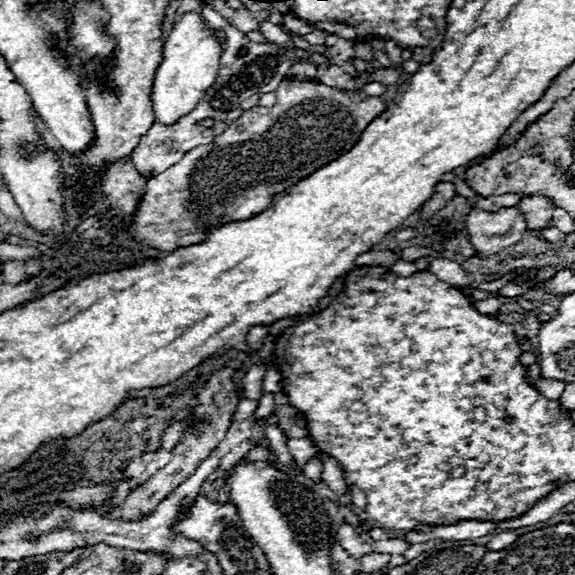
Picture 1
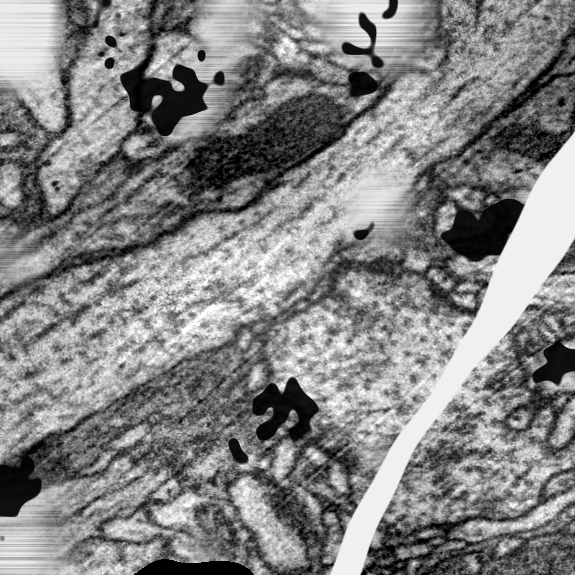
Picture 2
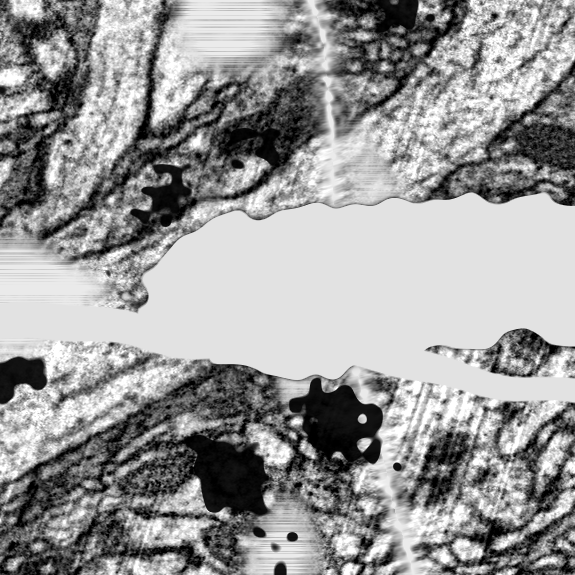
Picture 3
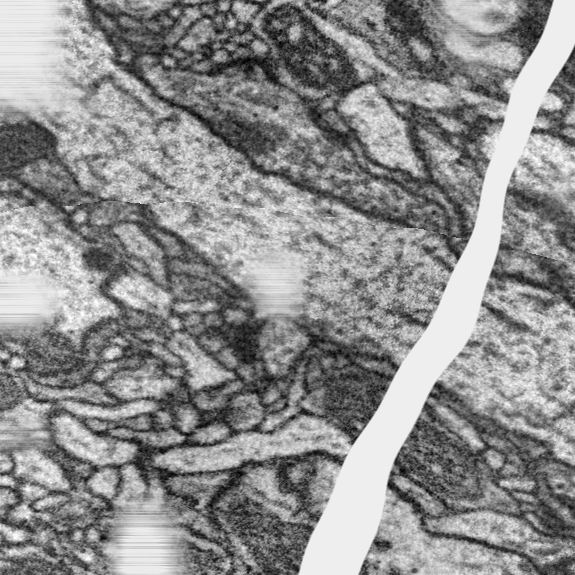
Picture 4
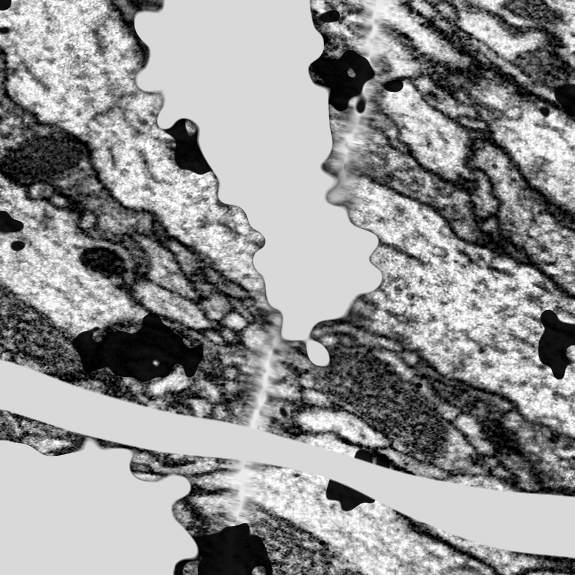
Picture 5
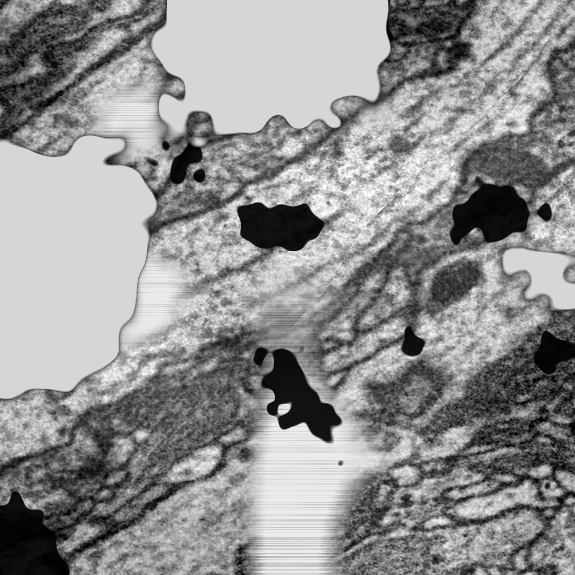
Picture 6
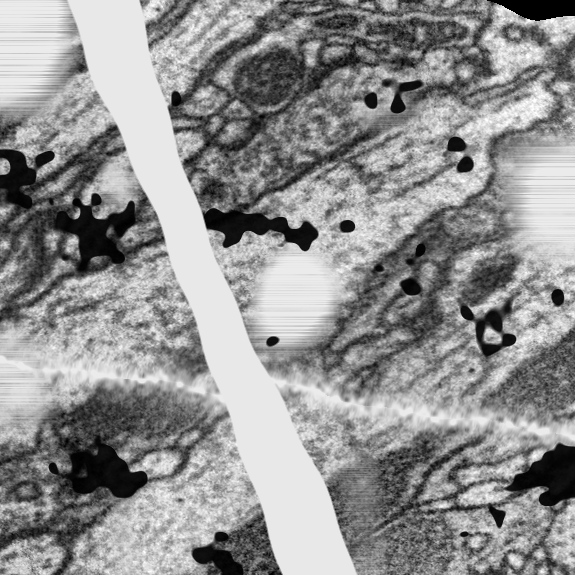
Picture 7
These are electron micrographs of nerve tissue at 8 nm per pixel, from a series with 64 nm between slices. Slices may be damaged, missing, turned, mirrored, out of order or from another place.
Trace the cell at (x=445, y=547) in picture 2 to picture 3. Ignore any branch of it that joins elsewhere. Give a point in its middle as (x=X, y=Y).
(x=484, y=569)

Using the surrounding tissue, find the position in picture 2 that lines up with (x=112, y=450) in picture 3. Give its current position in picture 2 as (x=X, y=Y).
(x=106, y=431)

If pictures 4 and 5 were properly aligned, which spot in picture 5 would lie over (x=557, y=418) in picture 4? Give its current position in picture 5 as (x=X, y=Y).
(x=524, y=377)

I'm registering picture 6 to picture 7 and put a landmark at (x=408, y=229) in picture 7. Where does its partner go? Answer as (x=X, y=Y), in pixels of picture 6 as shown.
(x=374, y=240)

